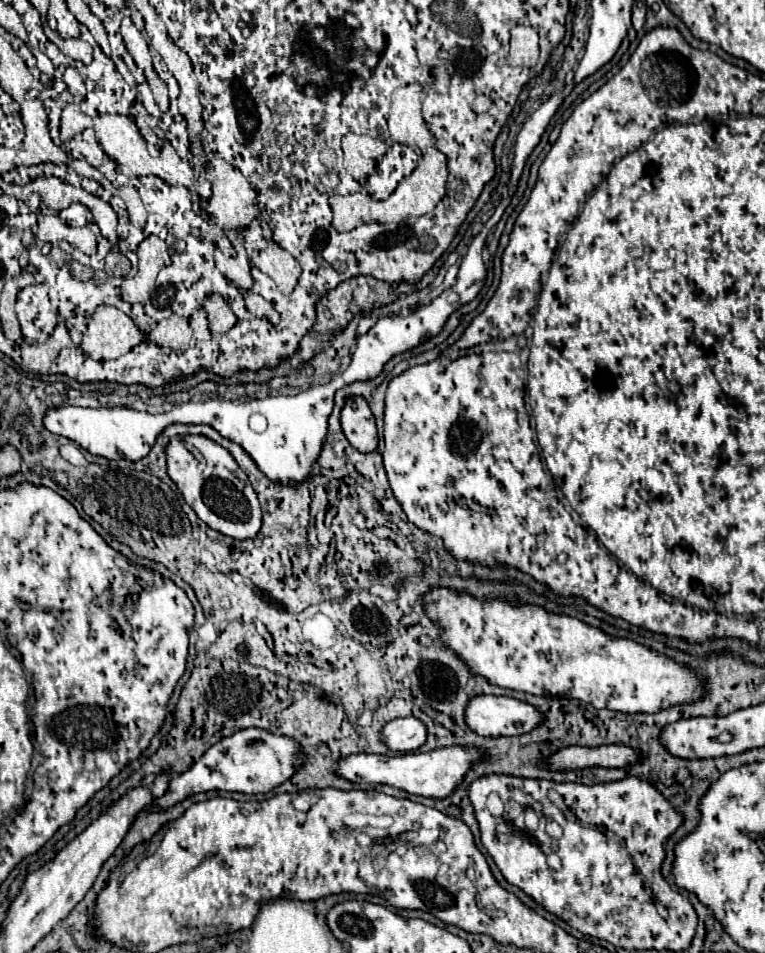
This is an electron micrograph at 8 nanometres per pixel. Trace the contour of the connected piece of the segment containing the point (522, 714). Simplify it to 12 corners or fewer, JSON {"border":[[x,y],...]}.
{"border":[[472,697],[464,719],[474,733],[524,735],[542,723],[528,703]]}

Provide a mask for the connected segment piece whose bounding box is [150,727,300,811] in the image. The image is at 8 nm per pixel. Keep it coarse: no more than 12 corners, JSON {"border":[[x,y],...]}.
{"border":[[238,731],[168,783],[152,811],[208,791],[268,793],[296,771],[294,739]]}

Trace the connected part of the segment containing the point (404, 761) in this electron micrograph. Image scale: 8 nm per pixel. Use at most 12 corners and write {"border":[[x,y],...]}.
{"border":[[474,747],[338,759],[352,783],[442,799],[482,757]]}

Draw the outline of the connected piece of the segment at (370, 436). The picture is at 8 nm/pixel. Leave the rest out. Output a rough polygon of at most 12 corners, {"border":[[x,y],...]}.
{"border":[[346,397],[340,423],[360,453],[376,449],[376,423],[364,397]]}

